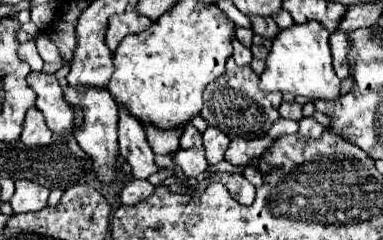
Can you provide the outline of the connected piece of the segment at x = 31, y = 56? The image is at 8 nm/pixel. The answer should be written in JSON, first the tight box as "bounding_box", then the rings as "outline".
{"bounding_box":[18,40,42,72],"outline":[[[30,40],[30,42],[26,42],[26,44],[20,44],[18,46],[18,58],[22,60],[22,62],[26,62],[34,72],[38,72],[38,70],[42,70],[42,58],[40,58],[40,54],[38,54],[38,50],[36,50],[36,44],[34,44],[34,40]]]}

